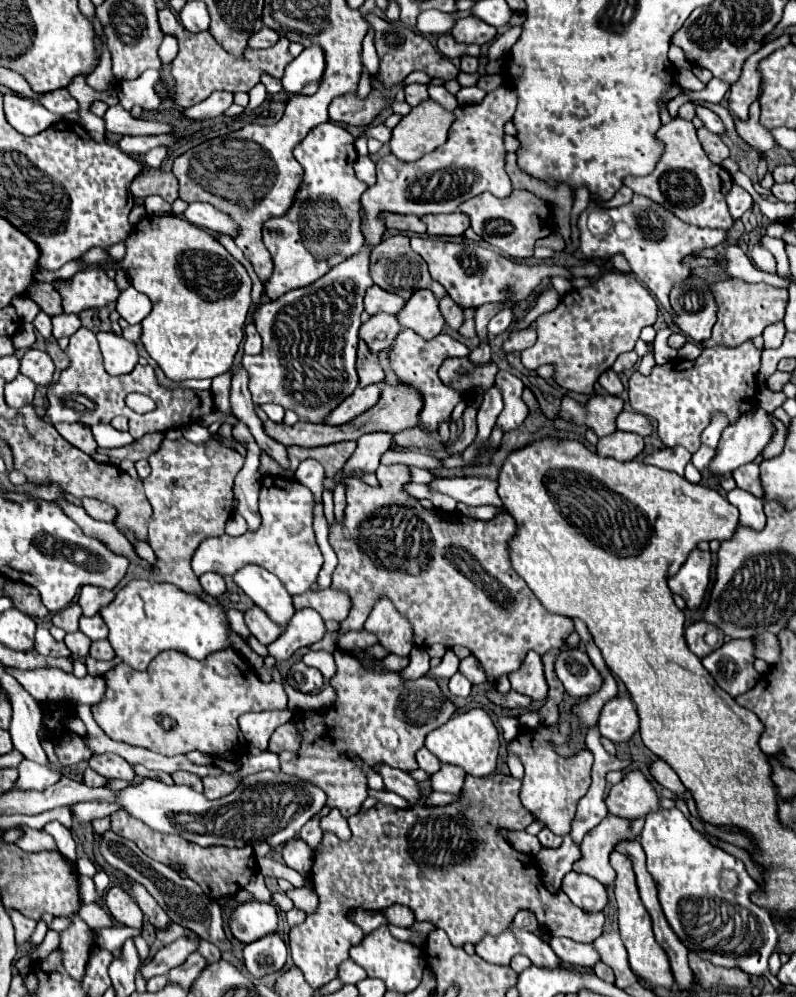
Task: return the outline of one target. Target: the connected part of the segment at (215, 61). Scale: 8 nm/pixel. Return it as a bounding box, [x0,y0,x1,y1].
[159,9,293,107]

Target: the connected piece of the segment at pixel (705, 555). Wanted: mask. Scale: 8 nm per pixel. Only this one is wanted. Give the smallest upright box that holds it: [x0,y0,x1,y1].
[669,549,711,609]

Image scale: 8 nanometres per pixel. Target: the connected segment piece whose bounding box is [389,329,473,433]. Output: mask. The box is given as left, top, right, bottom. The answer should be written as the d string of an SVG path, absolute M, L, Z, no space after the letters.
M403 329L403 333L397 335L395 341L393 341L393 345L389 347L389 363L391 363L393 373L397 375L397 381L401 385L405 385L405 387L411 387L411 389L419 391L421 397L423 397L423 409L419 413L419 421L421 421L421 425L427 431L431 431L431 433L437 431L439 423L451 419L453 407L457 403L467 401L471 397L473 391L463 393L463 391L457 391L453 387L447 387L439 379L439 375L437 375L437 369L439 369L439 365L441 365L443 359L447 359L447 357L467 357L469 353L471 353L471 349L467 345L463 345L461 341L453 339L447 333L439 333L437 337L433 337L433 339L427 341L427 339L419 337L417 333L413 333L411 329Z

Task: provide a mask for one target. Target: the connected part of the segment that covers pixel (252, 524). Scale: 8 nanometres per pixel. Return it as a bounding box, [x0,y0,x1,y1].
[233,421,261,531]

